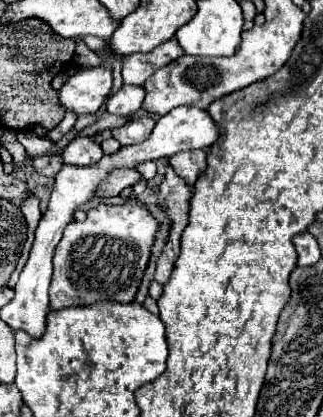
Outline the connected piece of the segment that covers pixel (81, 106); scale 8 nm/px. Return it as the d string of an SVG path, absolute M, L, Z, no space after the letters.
M105 67L81 69L71 75L59 89L59 105L77 117L97 113L109 95L113 75Z

